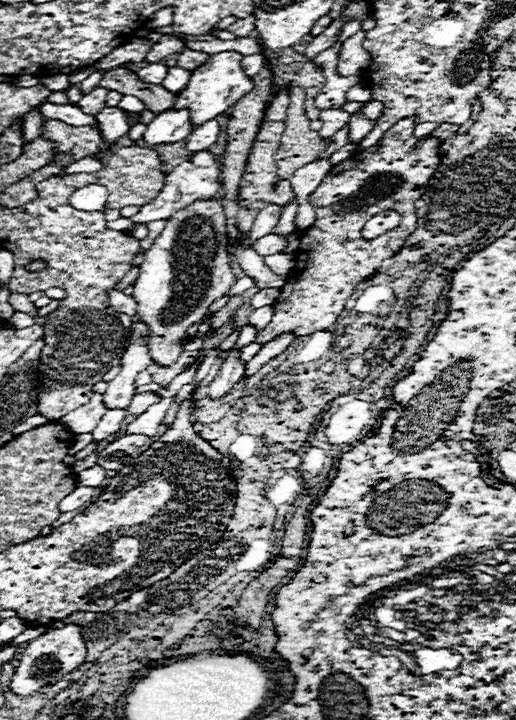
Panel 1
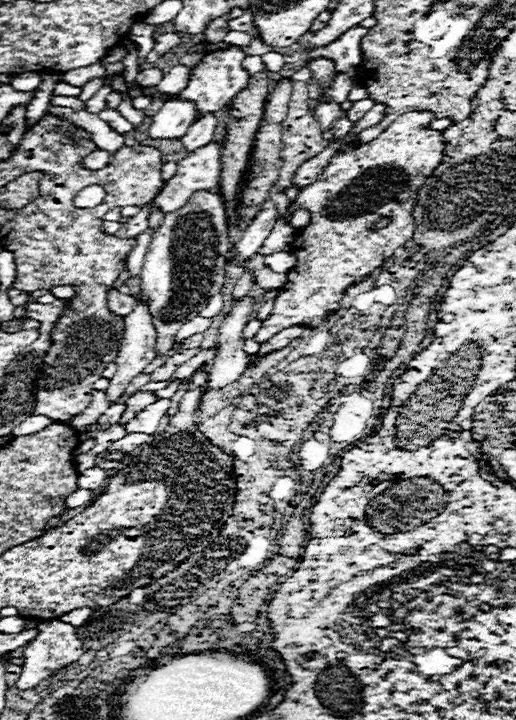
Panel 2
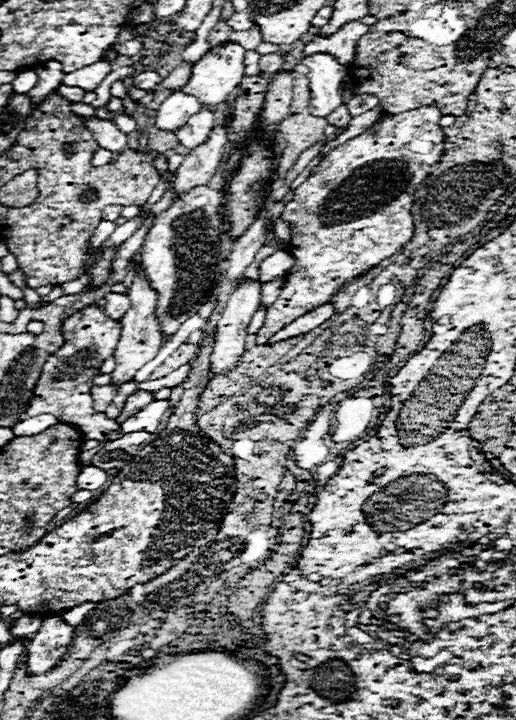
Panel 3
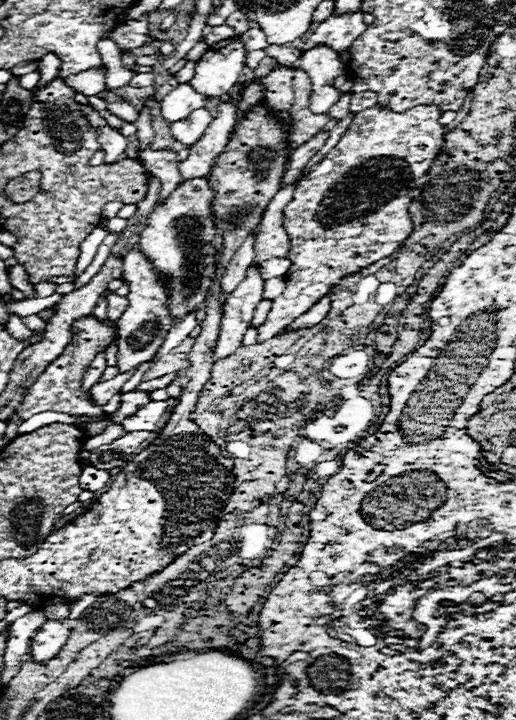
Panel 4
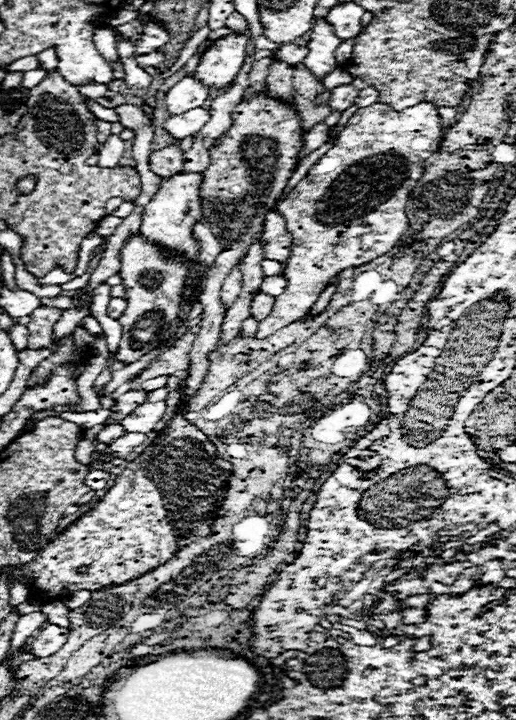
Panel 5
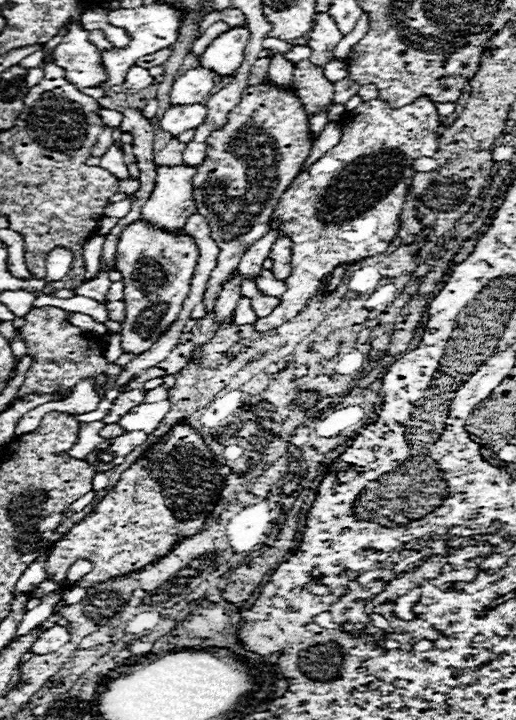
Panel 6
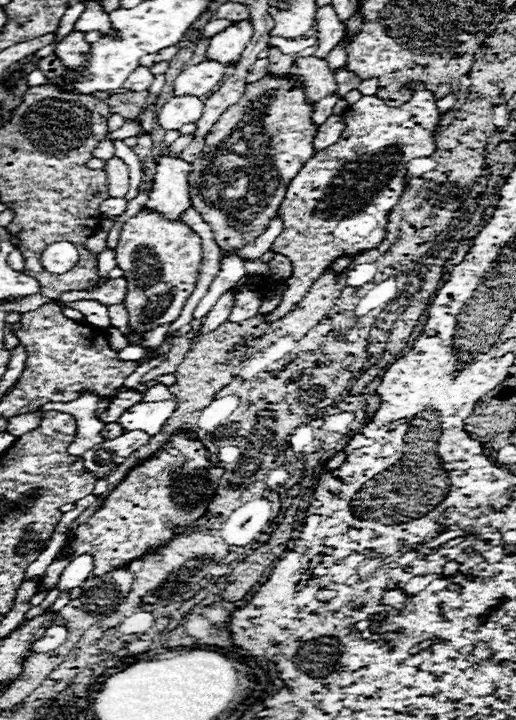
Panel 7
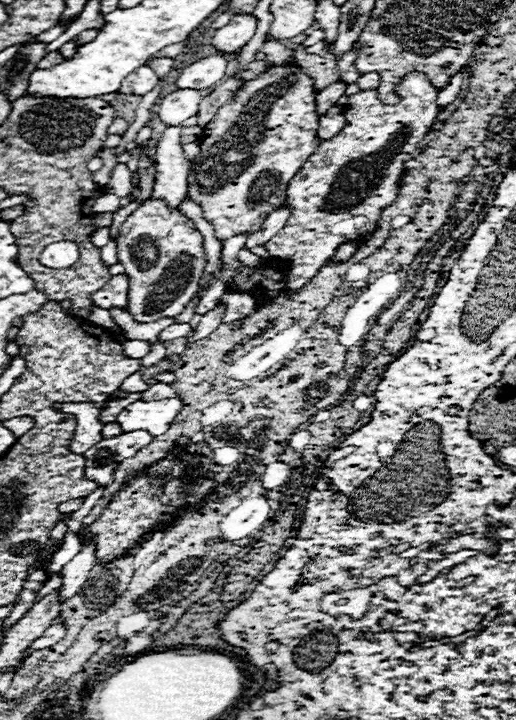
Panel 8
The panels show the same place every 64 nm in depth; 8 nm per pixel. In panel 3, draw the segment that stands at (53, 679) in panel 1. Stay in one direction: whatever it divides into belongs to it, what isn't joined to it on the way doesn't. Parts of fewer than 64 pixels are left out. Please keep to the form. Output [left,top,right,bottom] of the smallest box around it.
[26,616,74,676]

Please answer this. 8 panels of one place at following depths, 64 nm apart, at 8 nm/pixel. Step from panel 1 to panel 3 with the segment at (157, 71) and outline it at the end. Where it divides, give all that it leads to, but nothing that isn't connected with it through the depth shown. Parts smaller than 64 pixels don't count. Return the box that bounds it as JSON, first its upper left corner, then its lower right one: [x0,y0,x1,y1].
[134,72,160,90]

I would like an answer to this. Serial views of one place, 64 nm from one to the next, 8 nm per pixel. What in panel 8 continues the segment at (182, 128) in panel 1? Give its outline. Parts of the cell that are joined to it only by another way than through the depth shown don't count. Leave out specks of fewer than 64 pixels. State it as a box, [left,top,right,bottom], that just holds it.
[176,54,226,90]

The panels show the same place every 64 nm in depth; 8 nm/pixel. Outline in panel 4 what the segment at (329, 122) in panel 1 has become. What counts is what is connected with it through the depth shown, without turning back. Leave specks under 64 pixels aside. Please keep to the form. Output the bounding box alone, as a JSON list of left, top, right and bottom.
[300,46,348,114]

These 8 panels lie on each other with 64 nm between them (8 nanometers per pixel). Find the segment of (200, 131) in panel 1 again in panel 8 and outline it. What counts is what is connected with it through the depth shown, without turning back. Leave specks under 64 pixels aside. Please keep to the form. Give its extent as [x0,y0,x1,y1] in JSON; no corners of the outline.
[158,90,202,126]

